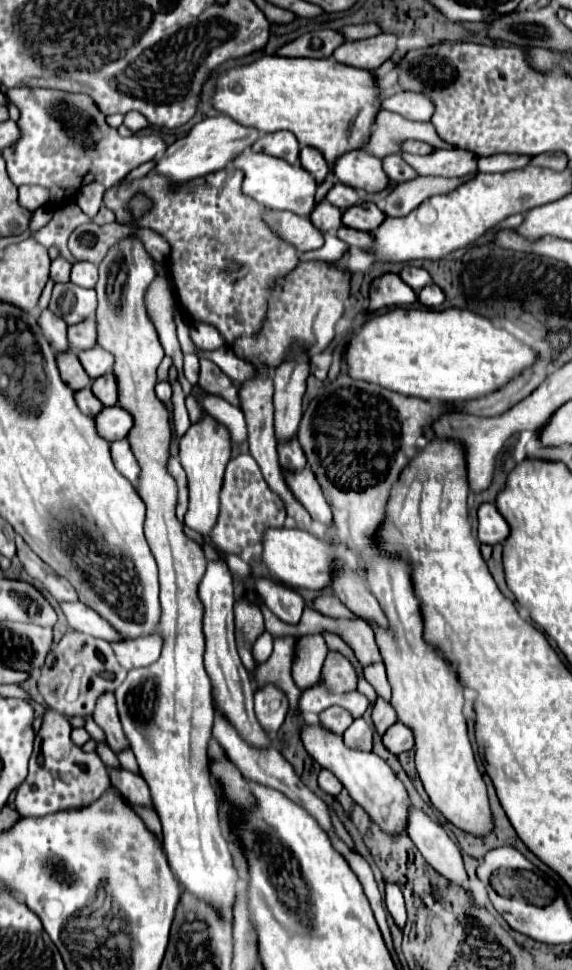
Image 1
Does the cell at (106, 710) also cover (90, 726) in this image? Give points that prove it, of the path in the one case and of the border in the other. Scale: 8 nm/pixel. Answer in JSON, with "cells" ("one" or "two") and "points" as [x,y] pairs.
{"cells":"two","points":[[92,715],[92,719],[102,728],[102,731],[105,733],[106,742]]}

